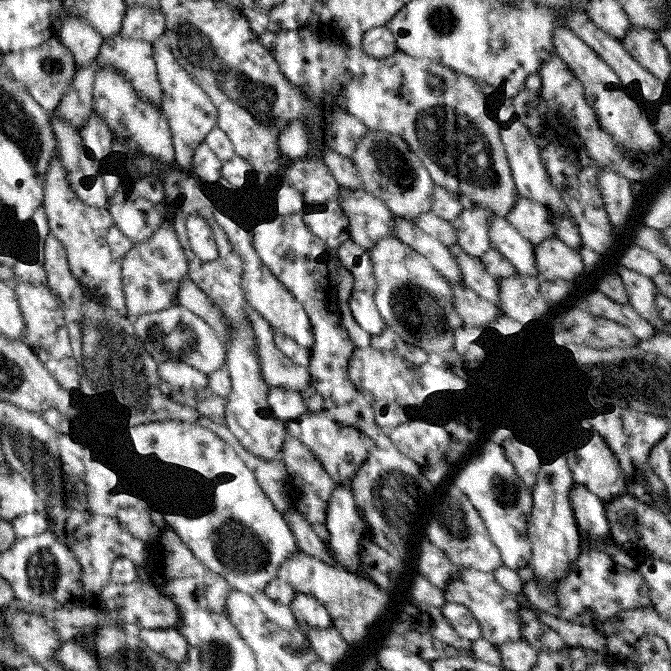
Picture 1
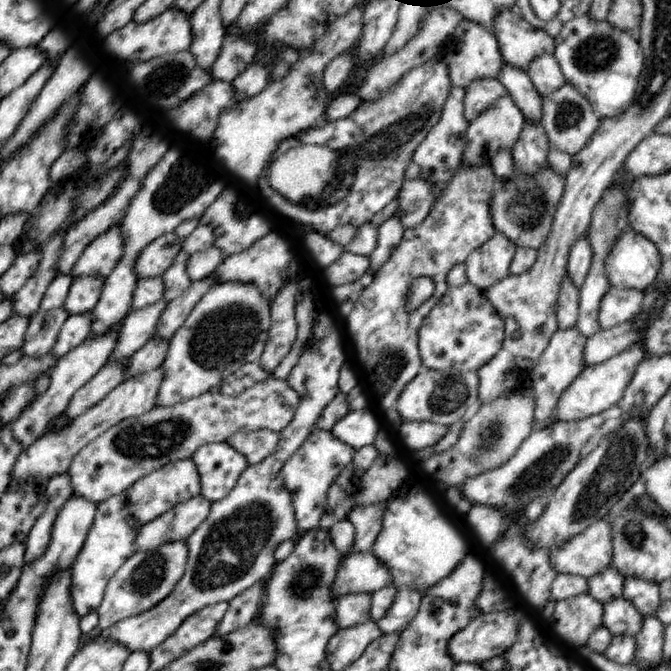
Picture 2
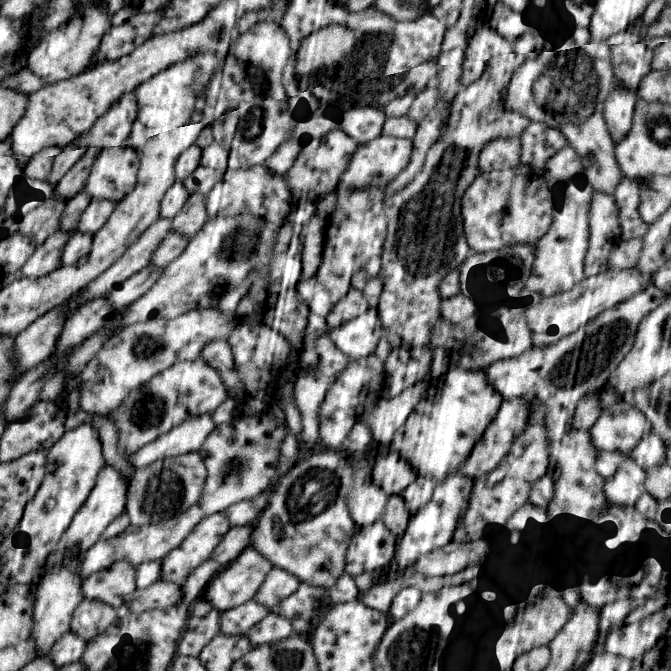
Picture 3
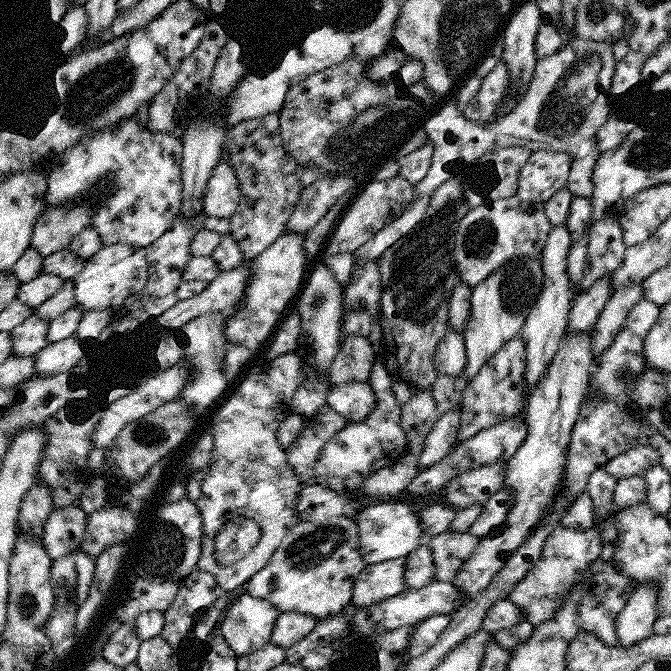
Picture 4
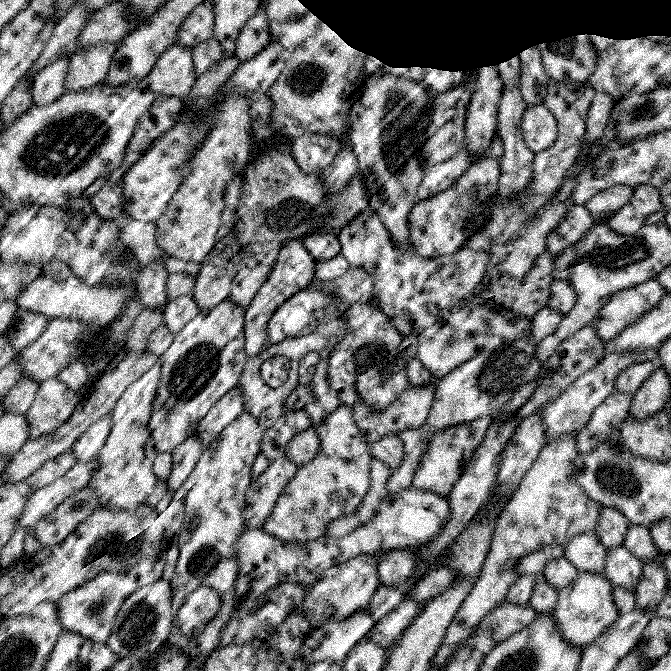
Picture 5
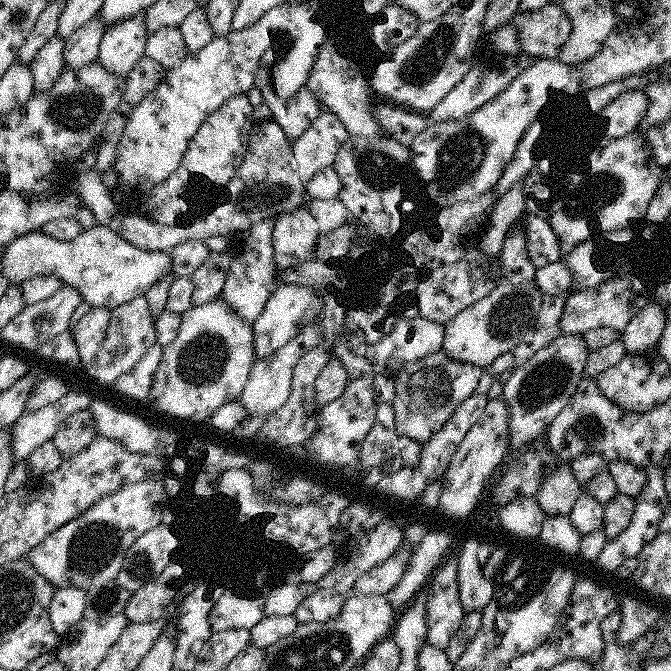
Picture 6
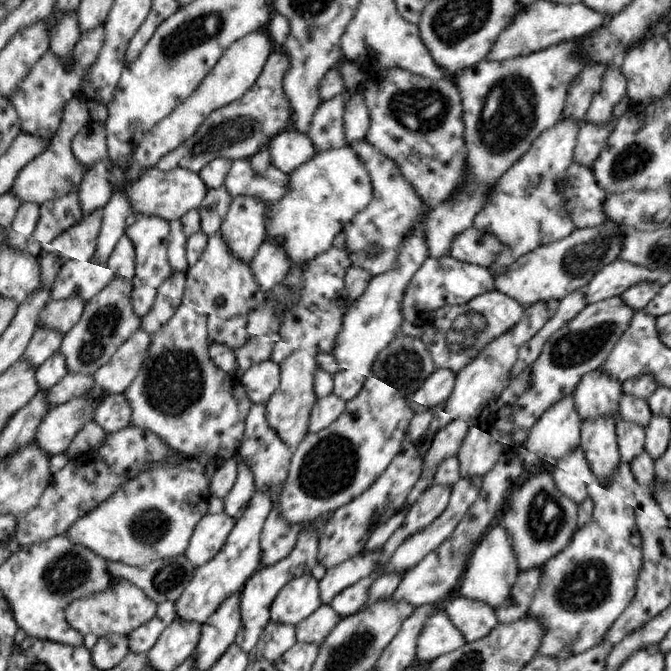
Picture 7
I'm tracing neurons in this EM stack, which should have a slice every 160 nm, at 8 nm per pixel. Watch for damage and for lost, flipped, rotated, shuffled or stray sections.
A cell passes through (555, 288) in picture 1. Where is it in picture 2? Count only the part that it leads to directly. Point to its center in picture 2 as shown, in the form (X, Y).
(77, 328)

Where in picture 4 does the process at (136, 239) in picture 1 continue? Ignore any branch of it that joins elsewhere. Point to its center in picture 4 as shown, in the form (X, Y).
(546, 174)

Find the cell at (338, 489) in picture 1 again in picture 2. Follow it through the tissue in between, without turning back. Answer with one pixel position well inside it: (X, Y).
(300, 602)

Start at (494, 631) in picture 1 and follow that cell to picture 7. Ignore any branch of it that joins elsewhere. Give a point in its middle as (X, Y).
(109, 650)

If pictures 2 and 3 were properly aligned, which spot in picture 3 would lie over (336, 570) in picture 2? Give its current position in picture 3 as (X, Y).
(347, 482)

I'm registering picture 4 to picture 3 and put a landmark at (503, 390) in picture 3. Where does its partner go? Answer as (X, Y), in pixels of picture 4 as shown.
(528, 442)

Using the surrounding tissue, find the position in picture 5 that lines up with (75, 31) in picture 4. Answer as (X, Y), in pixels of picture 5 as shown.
(35, 80)

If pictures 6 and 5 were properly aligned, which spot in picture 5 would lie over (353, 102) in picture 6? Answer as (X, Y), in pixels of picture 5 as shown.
(358, 154)

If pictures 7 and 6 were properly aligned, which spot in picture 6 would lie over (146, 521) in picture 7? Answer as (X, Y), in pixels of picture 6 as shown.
(87, 543)

